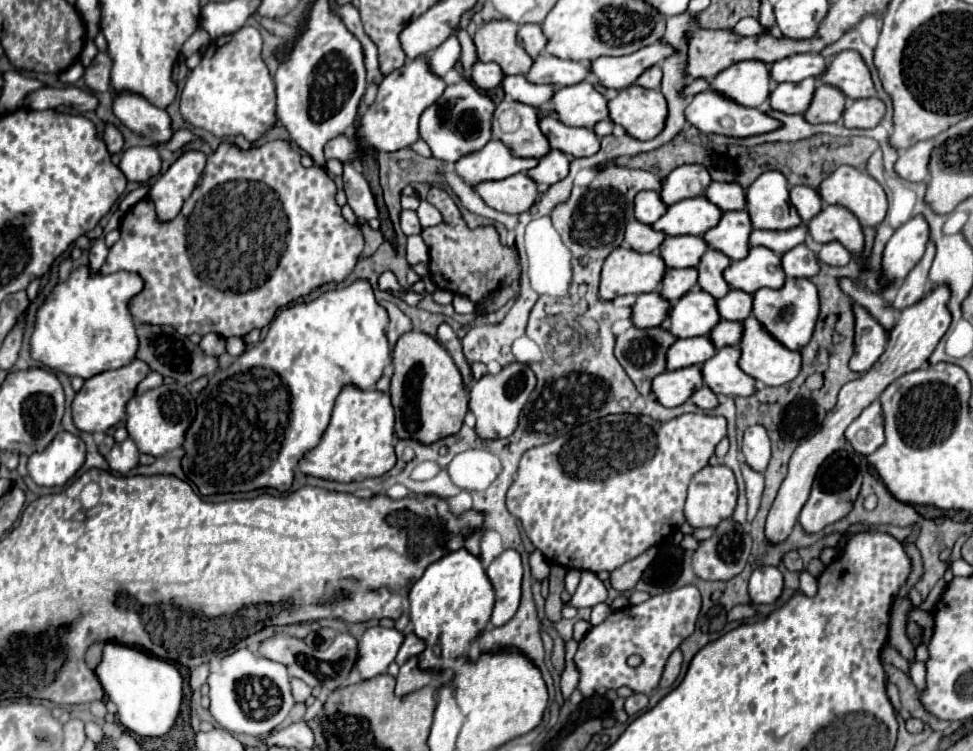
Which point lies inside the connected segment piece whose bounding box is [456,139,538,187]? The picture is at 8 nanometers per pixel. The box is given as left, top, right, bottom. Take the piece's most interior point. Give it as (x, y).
(495, 162)

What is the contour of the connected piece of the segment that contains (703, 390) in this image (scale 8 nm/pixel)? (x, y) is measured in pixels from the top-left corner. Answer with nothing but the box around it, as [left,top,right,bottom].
[690,387,718,411]

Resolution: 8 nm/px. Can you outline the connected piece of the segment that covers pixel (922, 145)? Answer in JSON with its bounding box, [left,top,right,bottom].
[896,139,934,181]

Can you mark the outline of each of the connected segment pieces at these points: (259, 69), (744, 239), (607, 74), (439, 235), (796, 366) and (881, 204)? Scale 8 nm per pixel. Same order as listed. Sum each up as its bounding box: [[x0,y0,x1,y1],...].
[[180,27,276,143],[704,209,752,261],[592,41,676,89],[422,187,520,309],[740,315,802,387],[820,165,888,227]]

